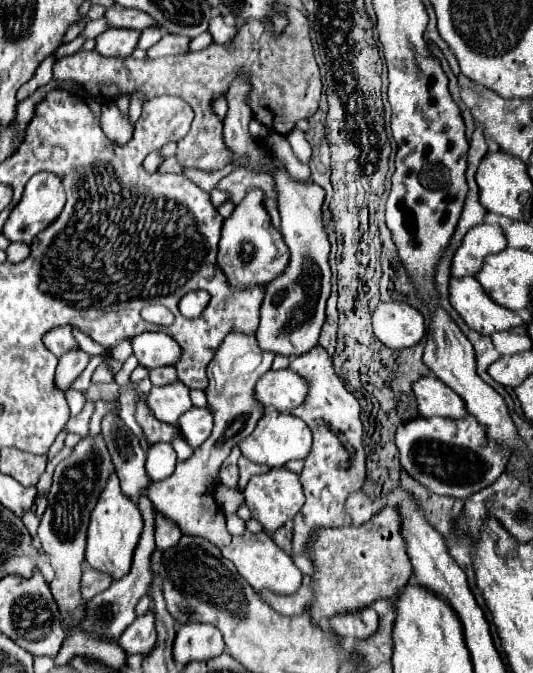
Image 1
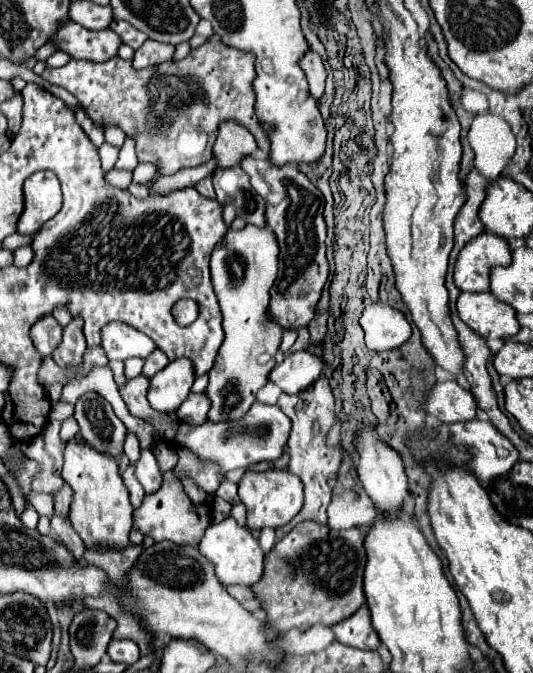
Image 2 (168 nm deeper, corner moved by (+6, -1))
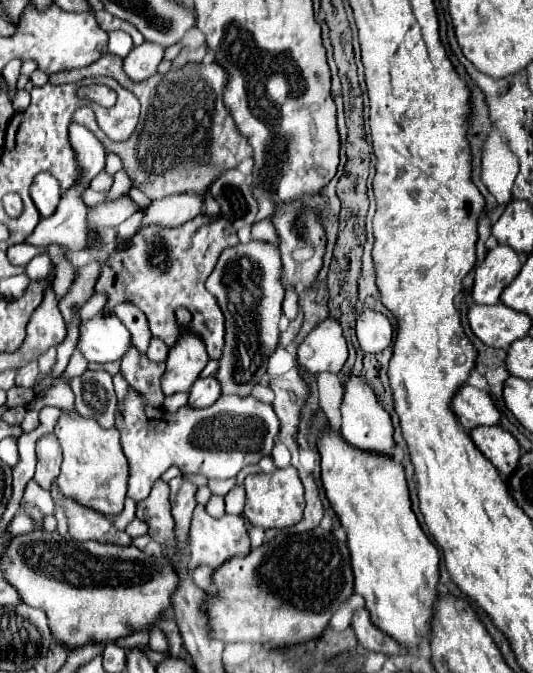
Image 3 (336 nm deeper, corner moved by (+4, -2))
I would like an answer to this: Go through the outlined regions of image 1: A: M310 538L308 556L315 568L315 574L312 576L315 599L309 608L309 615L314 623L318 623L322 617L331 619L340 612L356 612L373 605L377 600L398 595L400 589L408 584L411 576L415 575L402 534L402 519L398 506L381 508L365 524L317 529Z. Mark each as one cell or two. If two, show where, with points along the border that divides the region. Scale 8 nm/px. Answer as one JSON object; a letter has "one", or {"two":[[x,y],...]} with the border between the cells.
{"A":"one"}

